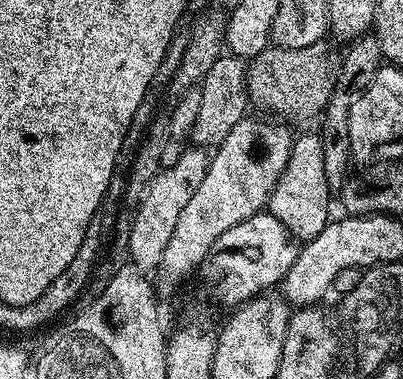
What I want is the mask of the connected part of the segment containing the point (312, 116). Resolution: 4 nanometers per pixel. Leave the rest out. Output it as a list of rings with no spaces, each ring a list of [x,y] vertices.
[[[323,39],[311,46],[295,49],[268,47],[263,53],[255,55],[246,71],[246,96],[249,104],[253,108],[255,105],[256,108],[263,109],[258,110],[263,114],[281,119],[295,130],[317,130],[343,70],[343,54],[337,53],[328,42]]]

